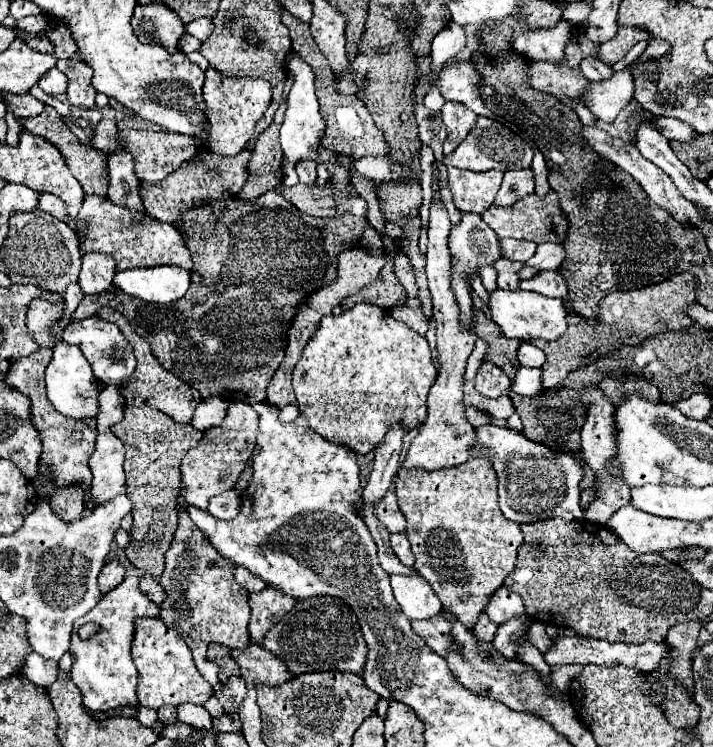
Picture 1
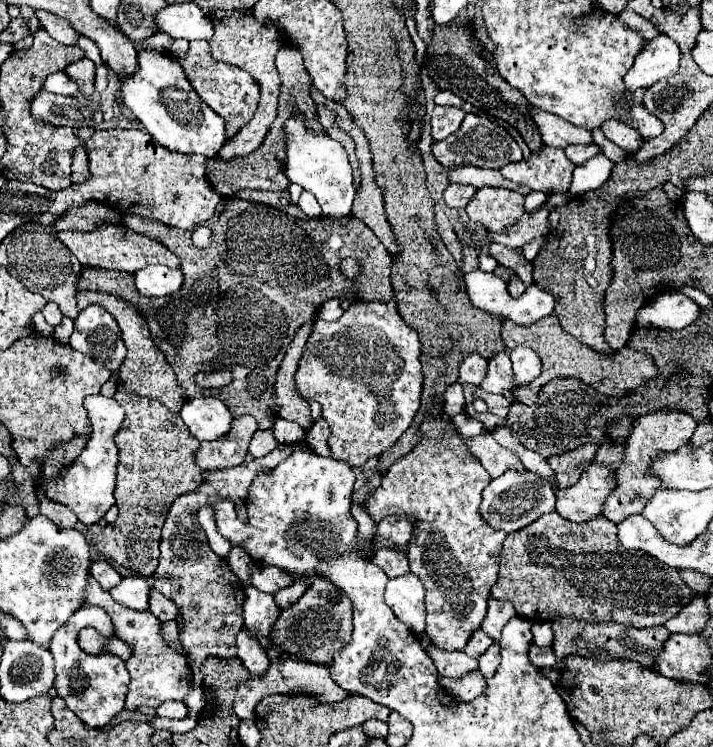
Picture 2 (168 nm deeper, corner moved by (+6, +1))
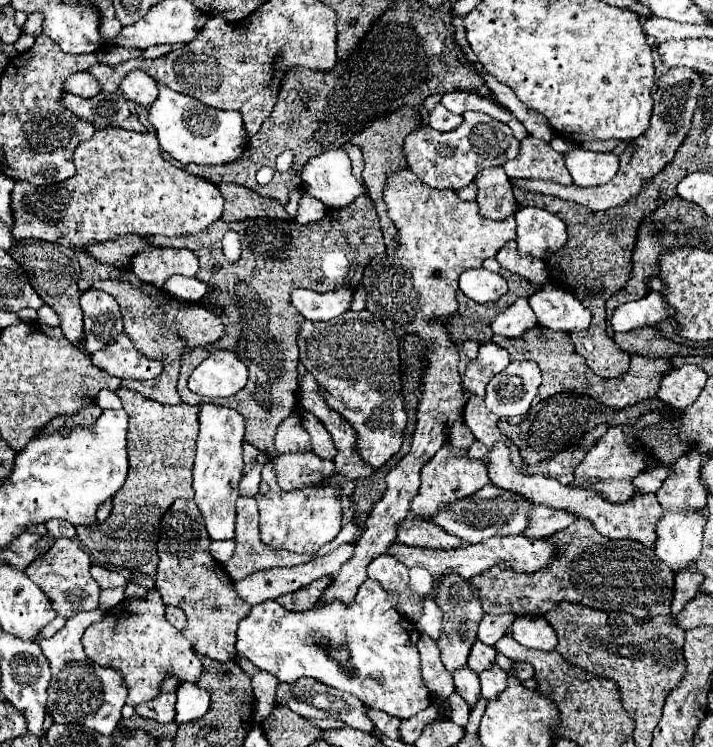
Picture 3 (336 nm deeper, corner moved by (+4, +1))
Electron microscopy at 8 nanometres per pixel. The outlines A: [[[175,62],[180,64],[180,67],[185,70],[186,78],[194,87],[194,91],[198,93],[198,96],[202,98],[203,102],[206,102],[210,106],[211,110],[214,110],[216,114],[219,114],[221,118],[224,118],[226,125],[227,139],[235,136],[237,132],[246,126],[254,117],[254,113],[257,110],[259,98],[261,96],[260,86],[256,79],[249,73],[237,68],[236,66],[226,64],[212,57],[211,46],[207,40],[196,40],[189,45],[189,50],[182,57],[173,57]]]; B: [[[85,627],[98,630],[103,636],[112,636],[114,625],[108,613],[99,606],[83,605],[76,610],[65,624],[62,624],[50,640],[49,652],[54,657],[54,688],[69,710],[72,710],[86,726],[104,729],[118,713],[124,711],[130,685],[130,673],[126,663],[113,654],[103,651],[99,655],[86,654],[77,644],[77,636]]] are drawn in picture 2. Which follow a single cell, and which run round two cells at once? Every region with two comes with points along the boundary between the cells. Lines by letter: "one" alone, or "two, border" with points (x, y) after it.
A: one
B: one

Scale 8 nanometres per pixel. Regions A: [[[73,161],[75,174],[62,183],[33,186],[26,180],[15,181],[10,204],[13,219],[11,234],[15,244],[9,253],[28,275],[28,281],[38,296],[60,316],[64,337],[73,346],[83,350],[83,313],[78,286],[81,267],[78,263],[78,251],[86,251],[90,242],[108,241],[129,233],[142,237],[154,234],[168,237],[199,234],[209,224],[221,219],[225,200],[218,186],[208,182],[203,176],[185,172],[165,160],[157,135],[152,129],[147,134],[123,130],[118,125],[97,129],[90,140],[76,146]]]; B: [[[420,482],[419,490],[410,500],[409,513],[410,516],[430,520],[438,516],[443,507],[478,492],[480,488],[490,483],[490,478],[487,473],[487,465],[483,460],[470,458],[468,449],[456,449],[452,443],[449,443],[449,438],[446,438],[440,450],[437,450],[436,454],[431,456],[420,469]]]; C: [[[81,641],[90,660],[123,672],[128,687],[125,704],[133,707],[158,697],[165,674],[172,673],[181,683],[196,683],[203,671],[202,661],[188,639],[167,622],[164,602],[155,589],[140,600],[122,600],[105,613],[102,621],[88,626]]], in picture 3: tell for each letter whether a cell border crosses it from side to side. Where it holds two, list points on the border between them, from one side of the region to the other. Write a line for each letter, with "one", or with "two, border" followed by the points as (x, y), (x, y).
A: two, border (15, 241), (22, 238), (44, 239), (78, 250)
B: one
C: one

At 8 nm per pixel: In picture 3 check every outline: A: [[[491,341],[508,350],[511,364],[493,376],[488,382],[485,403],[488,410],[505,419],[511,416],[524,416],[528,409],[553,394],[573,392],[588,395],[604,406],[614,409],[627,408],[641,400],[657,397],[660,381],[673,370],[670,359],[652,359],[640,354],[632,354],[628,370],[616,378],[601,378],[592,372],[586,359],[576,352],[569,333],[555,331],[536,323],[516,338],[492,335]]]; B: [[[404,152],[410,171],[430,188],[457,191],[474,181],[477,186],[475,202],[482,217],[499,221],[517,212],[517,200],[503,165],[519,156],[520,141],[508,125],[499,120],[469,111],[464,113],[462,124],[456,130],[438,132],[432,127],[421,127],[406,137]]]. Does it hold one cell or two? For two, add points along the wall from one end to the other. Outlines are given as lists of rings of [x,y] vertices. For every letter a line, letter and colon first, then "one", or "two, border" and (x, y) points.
A: two, border (511, 361), (529, 359), (539, 367), (541, 381), (532, 404)
B: two, border (502, 167), (490, 166), (482, 169), (473, 178), (474, 180)

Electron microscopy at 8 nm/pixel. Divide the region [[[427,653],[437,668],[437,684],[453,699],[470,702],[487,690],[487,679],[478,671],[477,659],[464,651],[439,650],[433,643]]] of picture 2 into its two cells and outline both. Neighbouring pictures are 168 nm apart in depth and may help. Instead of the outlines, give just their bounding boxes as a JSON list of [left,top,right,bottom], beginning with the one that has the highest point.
[[427,643,479,679],[437,670,487,702]]

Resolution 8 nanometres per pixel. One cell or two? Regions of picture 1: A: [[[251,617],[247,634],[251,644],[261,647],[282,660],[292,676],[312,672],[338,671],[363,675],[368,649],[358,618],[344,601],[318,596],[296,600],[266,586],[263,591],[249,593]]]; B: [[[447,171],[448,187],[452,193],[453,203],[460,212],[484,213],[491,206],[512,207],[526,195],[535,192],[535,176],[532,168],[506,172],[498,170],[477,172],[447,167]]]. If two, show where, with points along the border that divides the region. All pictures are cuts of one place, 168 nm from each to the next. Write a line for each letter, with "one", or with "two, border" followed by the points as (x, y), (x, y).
A: two, border (297, 600), (291, 609), (263, 636), (261, 643)
B: two, border (504, 172), (499, 189), (493, 198), (493, 205)

